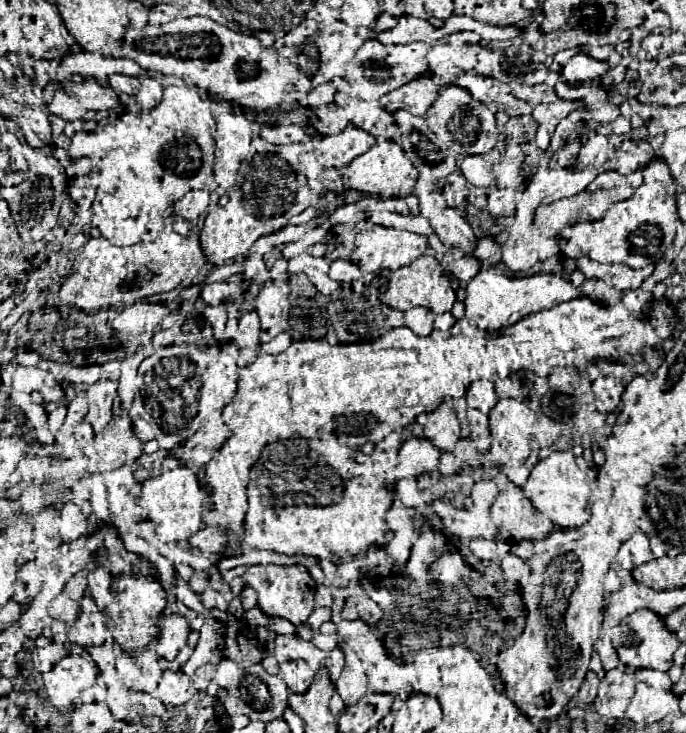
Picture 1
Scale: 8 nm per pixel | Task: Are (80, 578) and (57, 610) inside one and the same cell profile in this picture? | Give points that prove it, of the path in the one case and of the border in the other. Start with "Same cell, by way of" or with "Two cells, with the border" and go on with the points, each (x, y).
Same cell, by way of (60, 605)

